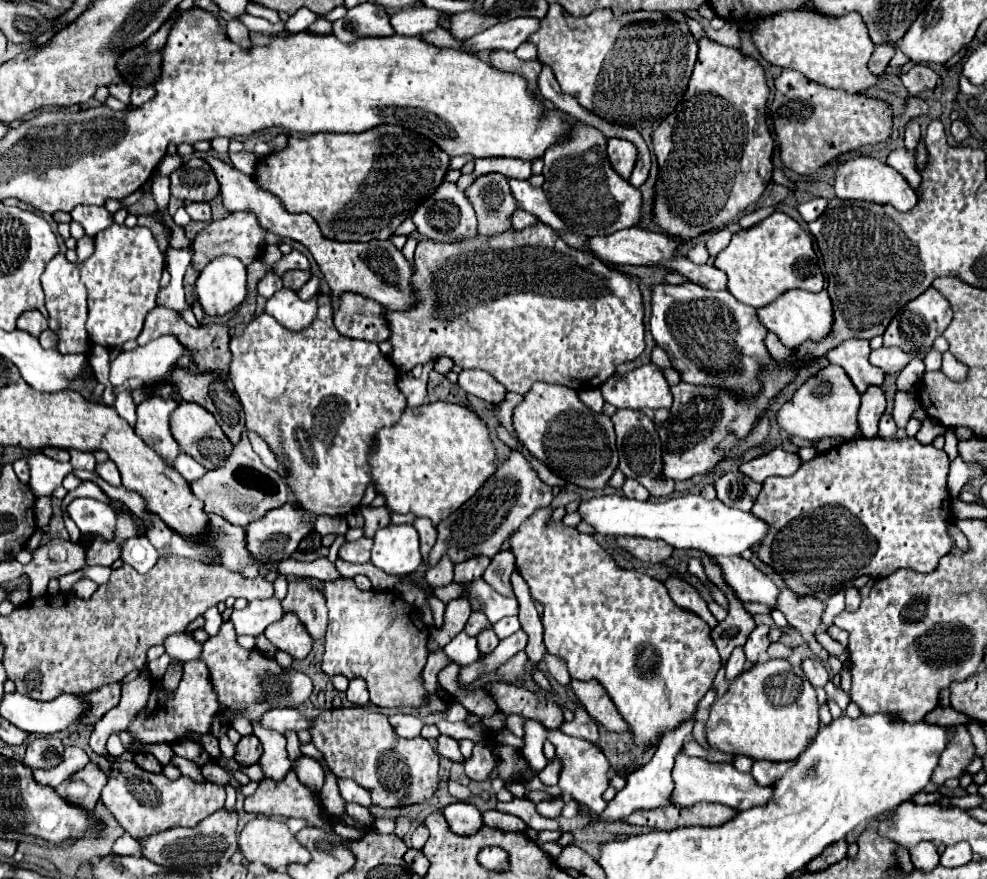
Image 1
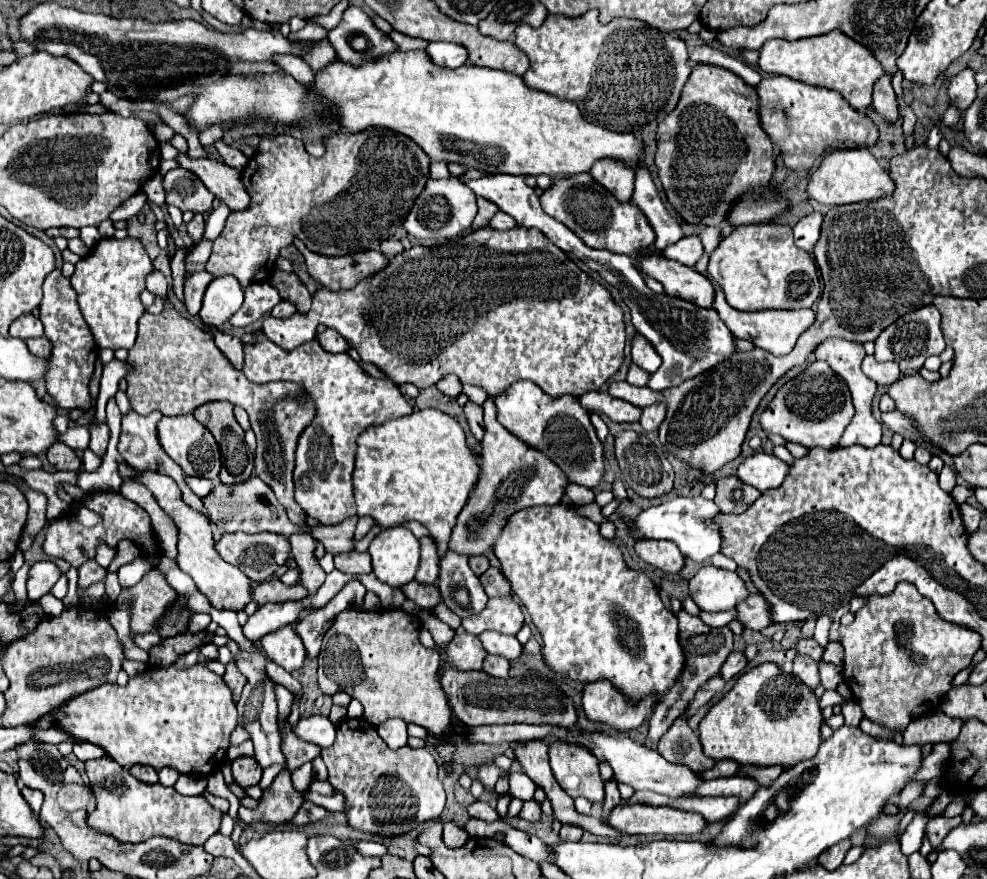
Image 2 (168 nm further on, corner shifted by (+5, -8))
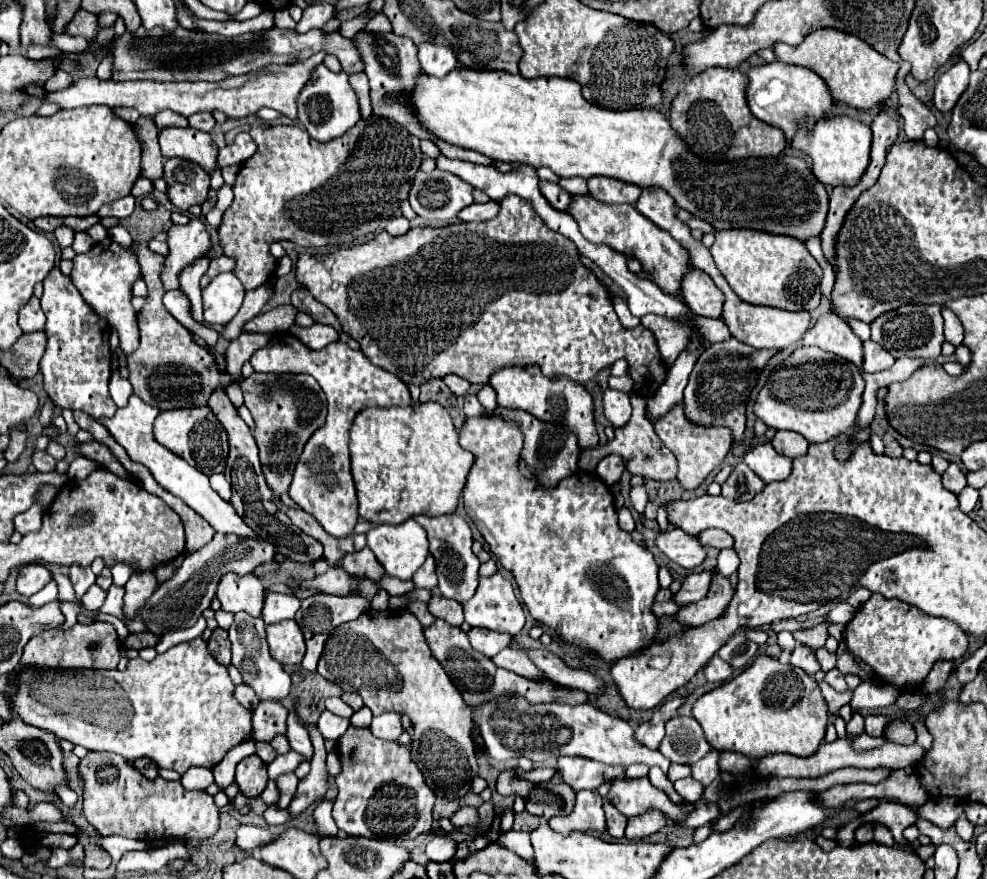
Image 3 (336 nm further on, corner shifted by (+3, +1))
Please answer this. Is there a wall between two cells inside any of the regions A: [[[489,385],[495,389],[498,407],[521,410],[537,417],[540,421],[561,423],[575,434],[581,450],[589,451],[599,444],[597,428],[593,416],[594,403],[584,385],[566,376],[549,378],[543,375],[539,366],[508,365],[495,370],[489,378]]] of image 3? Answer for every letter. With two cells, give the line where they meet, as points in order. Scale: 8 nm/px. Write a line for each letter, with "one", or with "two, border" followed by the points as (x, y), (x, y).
A: one

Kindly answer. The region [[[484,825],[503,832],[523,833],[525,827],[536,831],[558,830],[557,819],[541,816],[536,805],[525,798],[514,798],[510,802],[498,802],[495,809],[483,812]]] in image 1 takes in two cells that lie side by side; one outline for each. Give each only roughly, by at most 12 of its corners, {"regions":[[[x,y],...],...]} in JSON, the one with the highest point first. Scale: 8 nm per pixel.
{"regions":[[[525,798],[498,802],[499,812],[518,816],[533,830],[559,831],[557,819],[541,816]],[[483,812],[484,825],[503,832],[523,833],[526,827],[518,816]]]}

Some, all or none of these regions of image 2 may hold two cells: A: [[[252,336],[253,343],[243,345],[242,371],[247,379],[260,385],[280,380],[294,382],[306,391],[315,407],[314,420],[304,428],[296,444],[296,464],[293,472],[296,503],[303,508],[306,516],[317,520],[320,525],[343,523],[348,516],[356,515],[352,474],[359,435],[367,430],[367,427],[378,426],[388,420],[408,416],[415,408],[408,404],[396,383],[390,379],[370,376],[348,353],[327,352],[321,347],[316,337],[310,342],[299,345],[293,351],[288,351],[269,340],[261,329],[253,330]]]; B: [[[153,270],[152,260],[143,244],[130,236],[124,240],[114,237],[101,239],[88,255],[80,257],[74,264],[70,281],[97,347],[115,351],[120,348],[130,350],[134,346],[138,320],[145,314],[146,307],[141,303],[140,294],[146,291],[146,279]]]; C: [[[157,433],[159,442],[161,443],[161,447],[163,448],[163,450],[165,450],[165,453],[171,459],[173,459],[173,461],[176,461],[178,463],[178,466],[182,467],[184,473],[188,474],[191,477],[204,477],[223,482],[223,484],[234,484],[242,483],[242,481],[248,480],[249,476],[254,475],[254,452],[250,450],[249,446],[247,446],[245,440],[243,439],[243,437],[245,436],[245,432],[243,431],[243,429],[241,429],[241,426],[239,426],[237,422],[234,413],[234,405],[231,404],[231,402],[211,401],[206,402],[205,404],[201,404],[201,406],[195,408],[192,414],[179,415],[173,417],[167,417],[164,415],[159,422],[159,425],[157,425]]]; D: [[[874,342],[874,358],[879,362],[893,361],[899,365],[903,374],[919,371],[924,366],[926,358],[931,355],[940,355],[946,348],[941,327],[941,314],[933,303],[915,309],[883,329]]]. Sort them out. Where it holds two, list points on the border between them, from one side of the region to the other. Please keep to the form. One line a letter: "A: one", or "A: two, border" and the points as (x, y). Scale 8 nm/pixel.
A: one
B: one
C: two, border (191, 415), (214, 437), (218, 446), (221, 467), (217, 479)
D: one

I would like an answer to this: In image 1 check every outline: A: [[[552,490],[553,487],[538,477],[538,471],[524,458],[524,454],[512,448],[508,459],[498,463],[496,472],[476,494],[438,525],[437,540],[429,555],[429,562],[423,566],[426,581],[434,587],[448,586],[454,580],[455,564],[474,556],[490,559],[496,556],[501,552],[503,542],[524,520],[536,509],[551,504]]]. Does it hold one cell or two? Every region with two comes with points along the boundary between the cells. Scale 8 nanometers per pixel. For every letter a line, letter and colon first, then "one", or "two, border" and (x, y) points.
A: two, border (454, 565), (445, 554), (434, 565), (424, 570)

